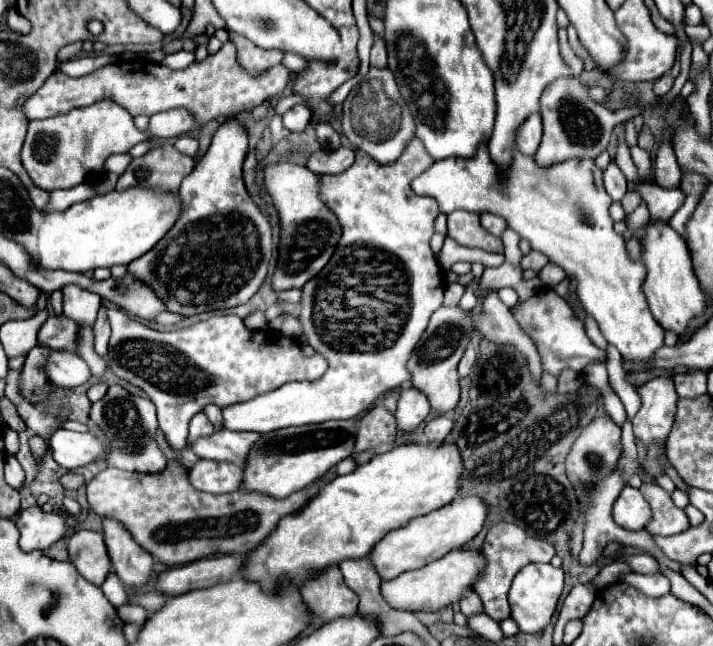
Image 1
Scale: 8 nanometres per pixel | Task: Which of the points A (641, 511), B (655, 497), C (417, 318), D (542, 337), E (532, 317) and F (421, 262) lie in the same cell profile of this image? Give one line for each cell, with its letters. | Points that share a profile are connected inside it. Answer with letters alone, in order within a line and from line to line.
A
B
C F
D E

